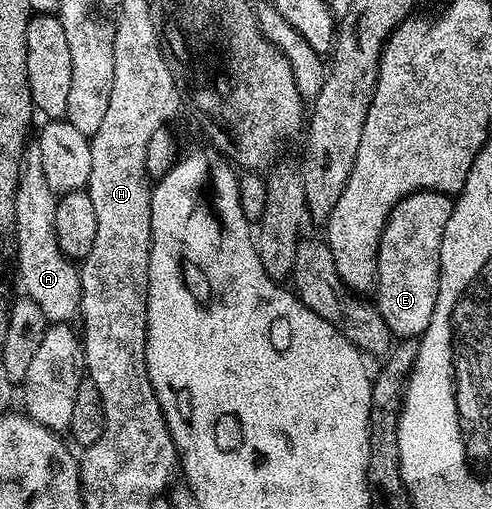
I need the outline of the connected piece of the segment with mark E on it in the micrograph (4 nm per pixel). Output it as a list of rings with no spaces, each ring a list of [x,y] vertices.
[[[420,189],[409,197],[403,197],[390,211],[386,227],[382,231],[378,251],[378,271],[374,286],[374,304],[379,309],[386,327],[396,339],[416,339],[430,327],[434,315],[434,303],[438,303],[440,286],[440,248],[446,223],[450,223],[453,198],[433,189]]]

